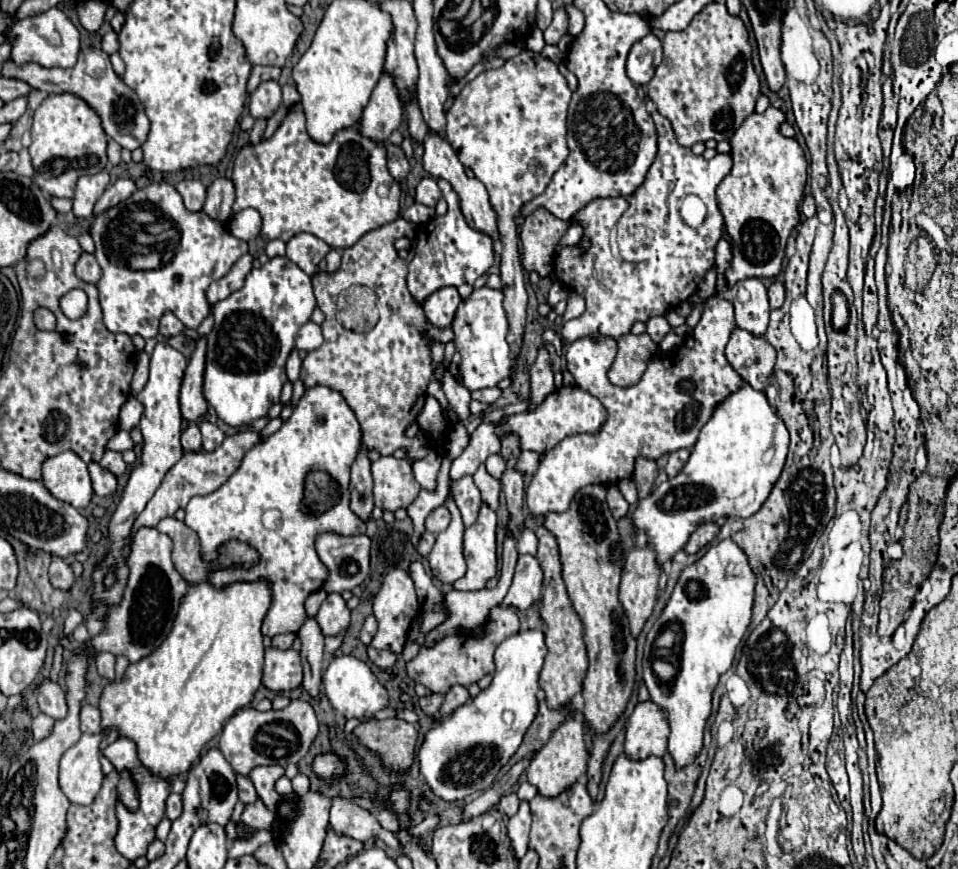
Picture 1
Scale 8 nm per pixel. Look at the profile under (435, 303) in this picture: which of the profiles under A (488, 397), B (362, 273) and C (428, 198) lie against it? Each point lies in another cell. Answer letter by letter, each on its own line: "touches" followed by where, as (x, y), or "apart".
A: apart
B: touches (431, 322)
C: apart

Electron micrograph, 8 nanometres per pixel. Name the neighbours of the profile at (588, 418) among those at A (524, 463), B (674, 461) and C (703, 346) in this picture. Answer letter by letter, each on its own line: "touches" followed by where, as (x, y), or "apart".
A: touches (533, 451)
B: apart
C: touches (583, 432)

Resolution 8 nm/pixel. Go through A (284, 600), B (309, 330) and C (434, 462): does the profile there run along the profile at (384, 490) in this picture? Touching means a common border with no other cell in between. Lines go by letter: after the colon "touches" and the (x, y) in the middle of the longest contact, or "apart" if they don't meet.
A: apart
B: apart
C: touches (414, 475)

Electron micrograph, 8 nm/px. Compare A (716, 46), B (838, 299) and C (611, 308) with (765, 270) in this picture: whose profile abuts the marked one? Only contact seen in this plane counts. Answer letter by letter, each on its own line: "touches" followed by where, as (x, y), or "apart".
A: touches (740, 125)
B: apart
C: touches (716, 191)

